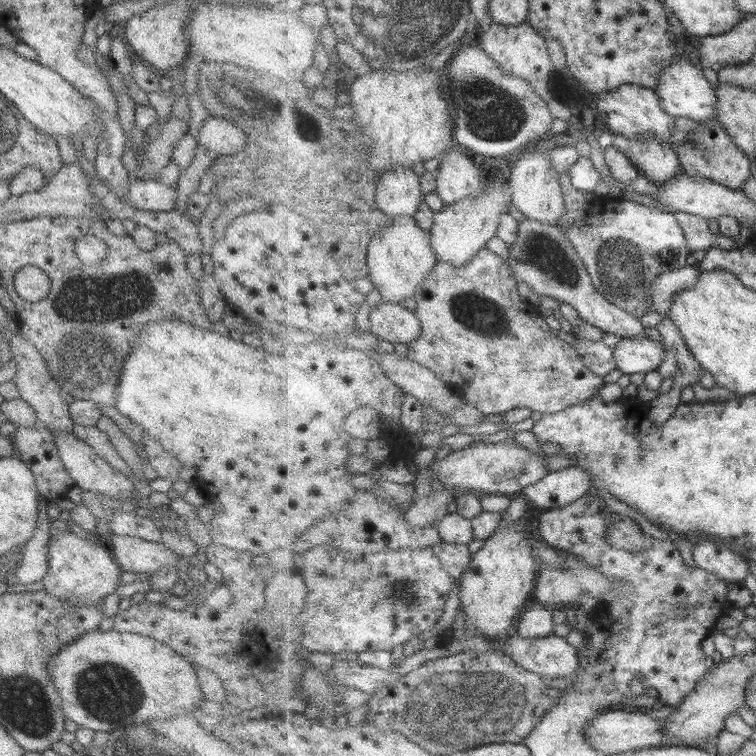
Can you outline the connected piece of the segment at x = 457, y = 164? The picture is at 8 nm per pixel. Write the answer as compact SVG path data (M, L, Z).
M456 146L442 157L436 173L436 191L445 205L478 197L489 180L481 176L481 168L471 159L471 153Z

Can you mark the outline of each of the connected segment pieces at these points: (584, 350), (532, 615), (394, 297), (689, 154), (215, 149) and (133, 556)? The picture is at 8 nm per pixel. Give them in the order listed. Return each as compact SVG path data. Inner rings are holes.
M573 337L576 340L573 347L578 352L578 356L597 376L607 376L609 372L617 369L614 361L614 347L607 346L603 341Z
M543 604L527 606L527 610L518 616L515 634L526 639L543 638L553 634L553 624L550 608Z
M409 215L396 216L391 226L372 236L368 246L369 279L385 302L397 303L414 296L422 282L427 280L438 264L431 241L432 232L421 228L418 220Z
M687 117L676 118L671 143L678 153L682 170L689 176L704 176L727 188L741 189L752 175L750 157L738 147L725 126L717 120L699 122Z
M209 117L199 128L196 144L200 144L205 150L208 150L208 154L232 155L244 148L245 134L231 121Z
M113 535L105 542L122 572L147 572L152 574L161 567L177 570L179 555L165 547L161 542L149 542L131 536Z

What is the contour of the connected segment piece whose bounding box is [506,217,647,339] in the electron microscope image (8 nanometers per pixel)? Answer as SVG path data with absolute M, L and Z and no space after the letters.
M523 217L519 220L517 239L509 245L509 257L506 263L512 268L518 282L525 282L534 292L550 296L560 303L570 304L578 310L580 318L593 327L600 328L603 332L610 332L622 339L645 338L647 330L636 316L613 304L595 285L589 274L588 268L581 259L573 243L562 233L558 225L553 226L540 220Z

